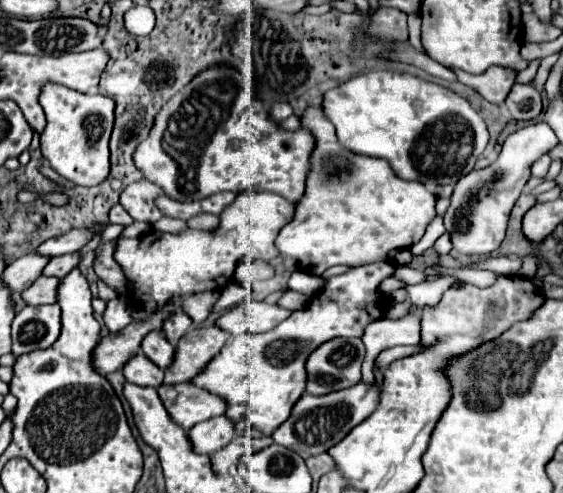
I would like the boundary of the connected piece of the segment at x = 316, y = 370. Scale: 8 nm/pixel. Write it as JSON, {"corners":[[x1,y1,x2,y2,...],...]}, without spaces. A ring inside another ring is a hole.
{"corners":[[334,339,328,341,326,345,320,345,306,363,306,371,308,371,308,393,310,395,328,395,334,391,342,391,348,387,354,387,356,383,360,383,360,367,364,361,366,349,362,339]]}

